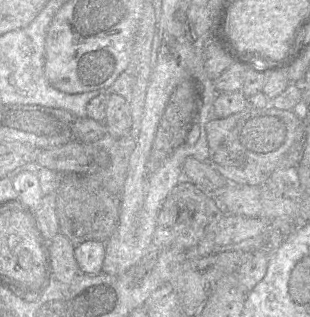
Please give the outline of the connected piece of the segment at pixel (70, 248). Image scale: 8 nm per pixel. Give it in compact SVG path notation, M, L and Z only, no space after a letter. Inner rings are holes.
M61 232L51 239L51 265L54 279L70 282L81 272L75 258L75 246Z

